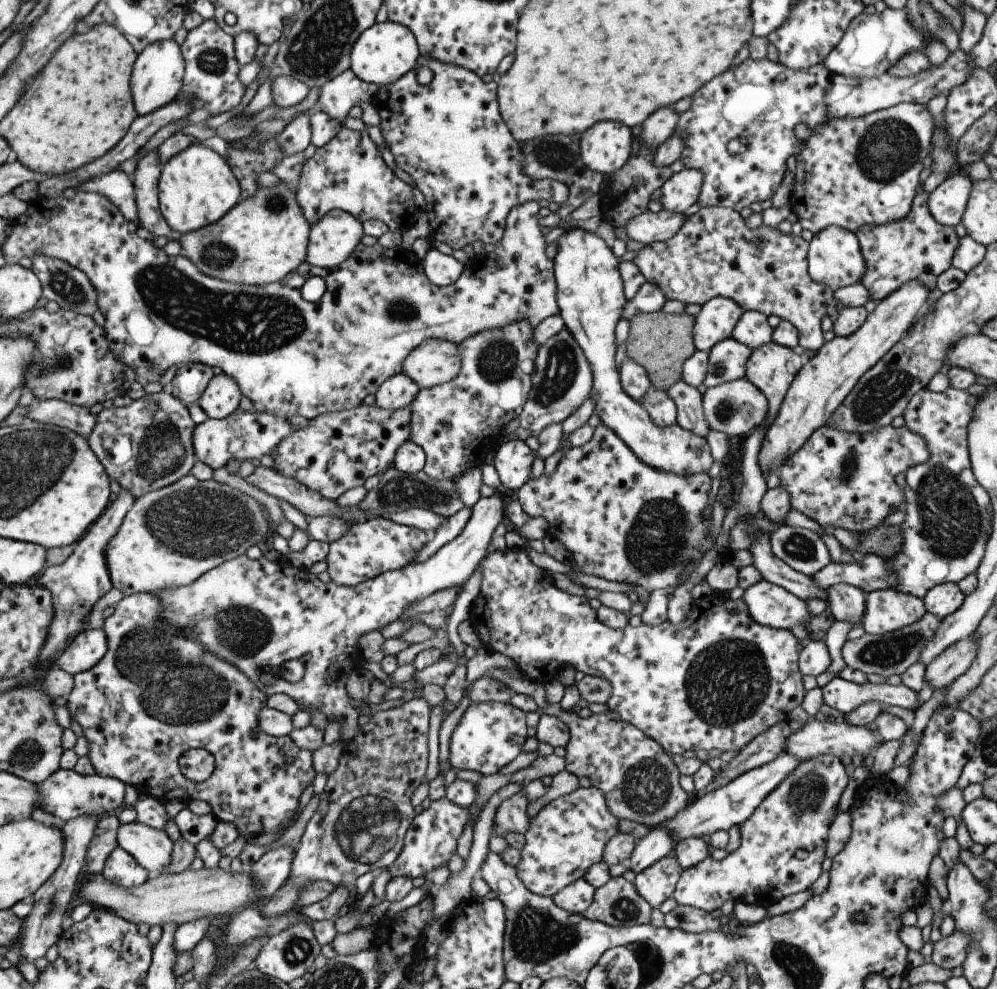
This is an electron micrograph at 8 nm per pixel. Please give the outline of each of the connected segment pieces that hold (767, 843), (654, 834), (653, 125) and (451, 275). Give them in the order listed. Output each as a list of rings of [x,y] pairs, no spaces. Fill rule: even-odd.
[[[832,754],[815,755],[800,763],[759,803],[751,816],[738,825],[739,846],[720,861],[705,857],[695,866],[681,871],[672,897],[677,905],[689,905],[709,913],[723,902],[741,901],[767,908],[777,899],[810,888],[820,873],[828,828],[839,812],[837,802],[849,778],[844,765]]]
[[[652,828],[643,838],[636,842],[629,855],[628,870],[637,874],[644,868],[651,866],[667,852],[674,848],[676,836],[673,837],[665,829]]]
[[[671,105],[659,107],[640,124],[642,129],[637,140],[643,141],[650,149],[655,149],[674,132],[678,118],[679,114]]]
[[[429,248],[421,261],[427,280],[438,287],[455,282],[464,267],[451,255],[444,255],[435,248]]]

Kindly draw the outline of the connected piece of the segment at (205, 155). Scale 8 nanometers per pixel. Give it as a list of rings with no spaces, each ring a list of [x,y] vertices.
[[[191,143],[187,148],[168,158],[158,176],[158,209],[171,230],[180,234],[200,229],[227,214],[240,199],[240,186],[226,160],[203,144]]]

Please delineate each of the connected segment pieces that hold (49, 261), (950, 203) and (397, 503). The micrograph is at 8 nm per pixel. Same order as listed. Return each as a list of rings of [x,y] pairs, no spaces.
[[[35,255],[31,260],[31,270],[40,282],[45,300],[53,300],[59,309],[78,315],[91,316],[98,309],[98,292],[83,271],[45,255]]]
[[[965,176],[945,177],[927,197],[926,205],[935,222],[950,227],[959,224],[971,188],[972,181]]]
[[[394,466],[386,468],[379,474],[378,484],[374,488],[365,491],[363,498],[356,504],[356,508],[365,513],[364,516],[367,520],[378,515],[388,515],[412,508],[427,509],[446,519],[463,507],[465,507],[463,501],[459,498],[457,489],[451,479],[431,478],[422,470],[405,474]]]

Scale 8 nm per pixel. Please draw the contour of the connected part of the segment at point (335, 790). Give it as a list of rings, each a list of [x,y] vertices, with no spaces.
[[[412,698],[399,707],[394,707],[384,711],[377,711],[371,715],[365,724],[358,725],[353,738],[348,740],[346,744],[342,746],[338,765],[335,767],[335,770],[332,770],[326,776],[325,785],[323,786],[323,790],[319,795],[318,806],[306,823],[305,829],[299,841],[299,846],[292,856],[289,876],[286,878],[286,882],[275,891],[275,894],[273,894],[271,897],[271,900],[269,900],[263,906],[263,917],[272,917],[283,914],[287,911],[296,910],[296,898],[298,897],[298,890],[300,889],[300,886],[304,885],[306,882],[324,880],[330,882],[332,885],[337,885],[339,883],[342,885],[351,883],[353,884],[362,874],[365,874],[369,871],[377,872],[381,869],[387,869],[393,860],[395,860],[395,857],[401,850],[405,831],[409,828],[409,825],[411,824],[411,821],[415,815],[413,813],[413,807],[409,803],[409,797],[415,788],[417,788],[417,786],[419,786],[419,784],[425,780],[424,774],[425,768],[427,768],[427,727],[429,722],[429,712],[429,706],[425,700],[423,700],[423,698]]]

